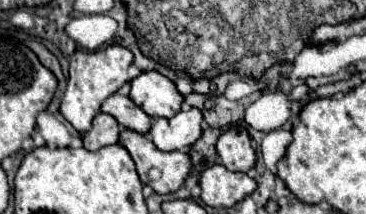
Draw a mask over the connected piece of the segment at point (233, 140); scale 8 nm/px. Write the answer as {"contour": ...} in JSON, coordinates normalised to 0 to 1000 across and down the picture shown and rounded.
{"contour":[[[620,603],[593,650],[593,724],[604,734],[604,762],[626,799],[675,799],[697,771],[702,734],[686,687],[686,640],[675,603]]]}

